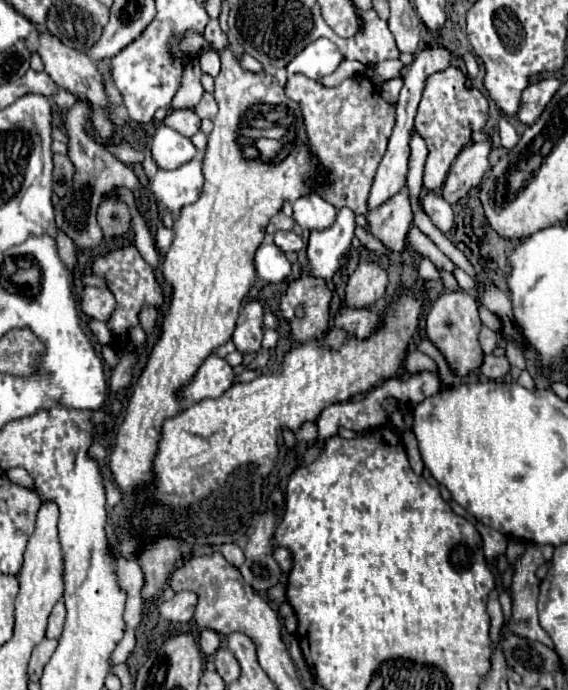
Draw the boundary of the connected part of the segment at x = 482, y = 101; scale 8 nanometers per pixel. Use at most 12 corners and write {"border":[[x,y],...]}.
{"border":[[448,66],[428,78],[416,132],[438,190],[490,110]]}

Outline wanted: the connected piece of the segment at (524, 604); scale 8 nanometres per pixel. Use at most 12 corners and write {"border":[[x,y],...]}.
{"border":[[528,544],[512,580],[508,632],[552,648],[538,624],[536,568],[552,546]]}

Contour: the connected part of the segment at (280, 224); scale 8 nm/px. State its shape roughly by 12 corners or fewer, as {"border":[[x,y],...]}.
{"border":[[284,212],[272,216],[266,232],[292,230],[294,220]]}

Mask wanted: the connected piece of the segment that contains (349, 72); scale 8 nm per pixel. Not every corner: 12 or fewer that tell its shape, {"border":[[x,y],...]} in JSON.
{"border":[[342,60],[334,74],[322,76],[322,86],[334,86],[350,76],[362,76],[366,66]]}

